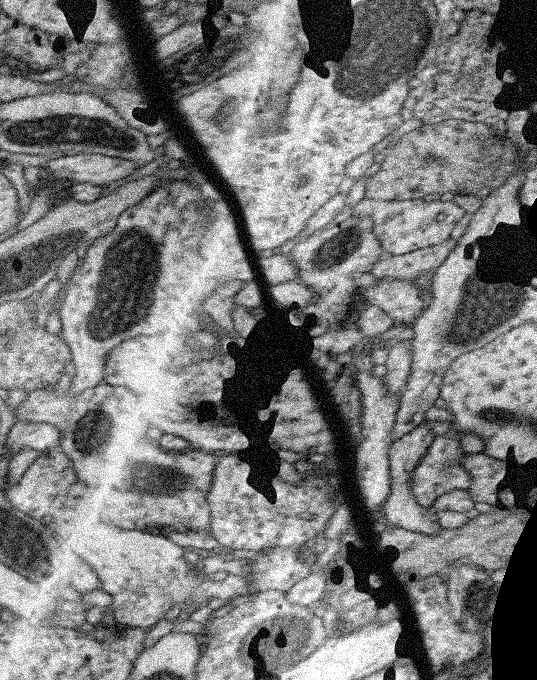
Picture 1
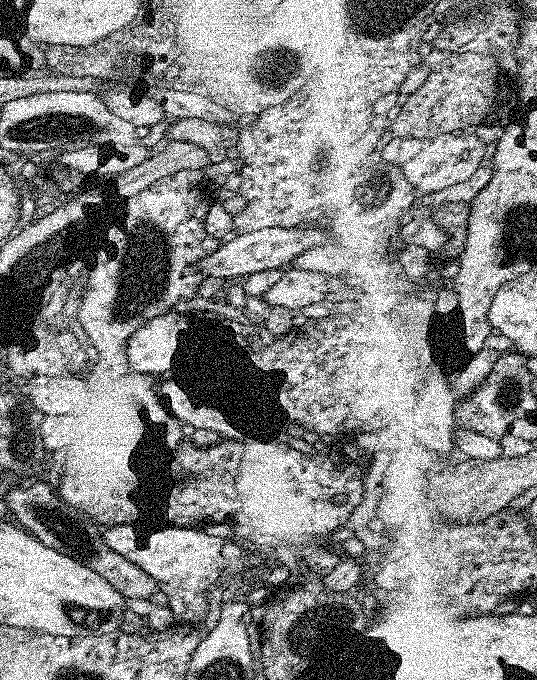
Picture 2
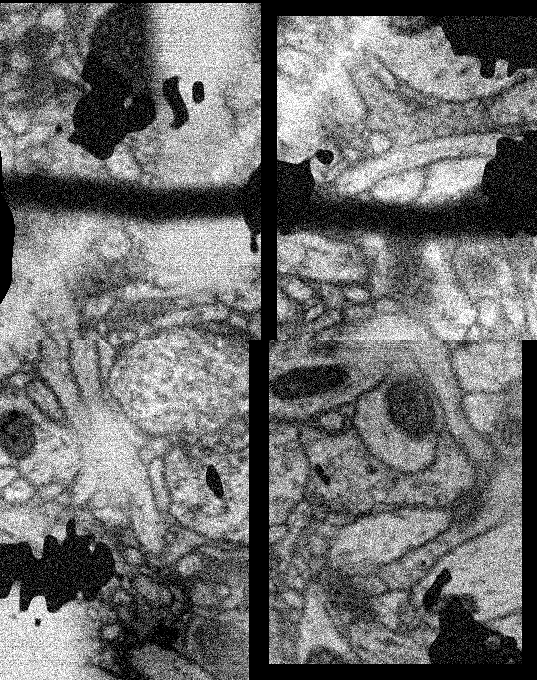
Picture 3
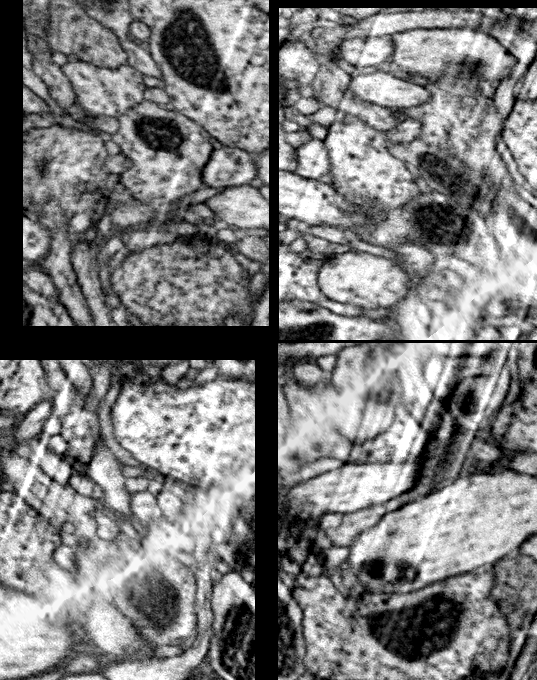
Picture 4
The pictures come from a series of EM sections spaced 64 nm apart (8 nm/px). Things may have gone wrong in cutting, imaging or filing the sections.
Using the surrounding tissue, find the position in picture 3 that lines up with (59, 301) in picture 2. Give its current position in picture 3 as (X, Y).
(493, 286)

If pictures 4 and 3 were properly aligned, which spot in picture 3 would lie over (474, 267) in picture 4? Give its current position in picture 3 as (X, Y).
(511, 321)

